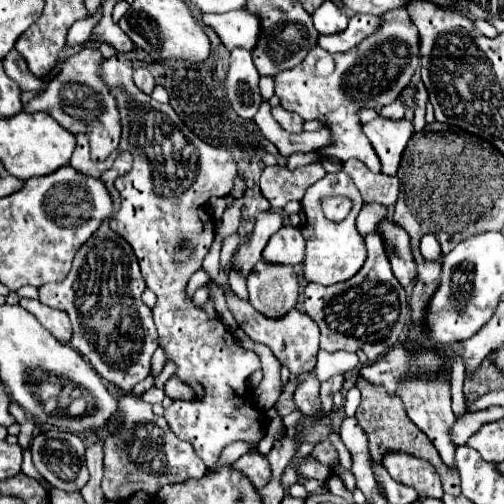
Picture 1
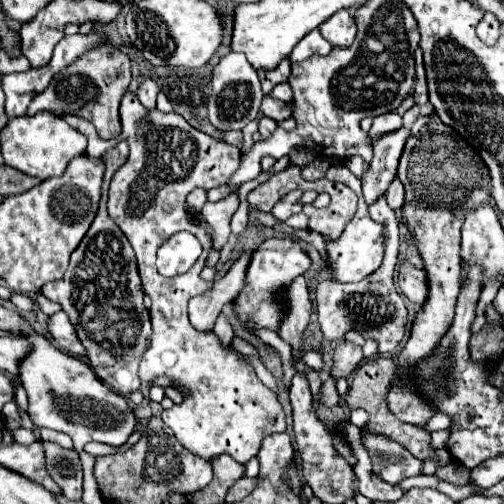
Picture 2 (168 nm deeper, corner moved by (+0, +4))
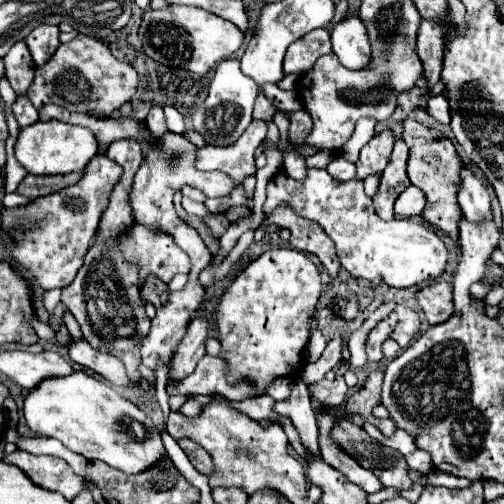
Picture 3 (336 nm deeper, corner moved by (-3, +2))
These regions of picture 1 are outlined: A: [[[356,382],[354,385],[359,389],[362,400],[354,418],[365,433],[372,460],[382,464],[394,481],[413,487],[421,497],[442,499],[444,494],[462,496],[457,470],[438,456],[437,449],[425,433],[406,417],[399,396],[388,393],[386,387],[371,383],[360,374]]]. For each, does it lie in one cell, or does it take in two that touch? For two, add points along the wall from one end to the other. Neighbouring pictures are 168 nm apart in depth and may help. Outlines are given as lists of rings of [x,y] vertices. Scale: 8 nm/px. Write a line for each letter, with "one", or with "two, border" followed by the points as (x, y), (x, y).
A: two, border (381, 463), (381, 456), (388, 449), (399, 449), (422, 458), (435, 469), (444, 493)

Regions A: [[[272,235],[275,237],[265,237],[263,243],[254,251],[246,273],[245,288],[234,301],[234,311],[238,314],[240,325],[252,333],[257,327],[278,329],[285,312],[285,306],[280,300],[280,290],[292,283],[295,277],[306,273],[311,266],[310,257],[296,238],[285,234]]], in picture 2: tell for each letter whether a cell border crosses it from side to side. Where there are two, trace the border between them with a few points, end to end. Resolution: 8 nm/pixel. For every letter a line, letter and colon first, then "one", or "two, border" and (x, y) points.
A: one

